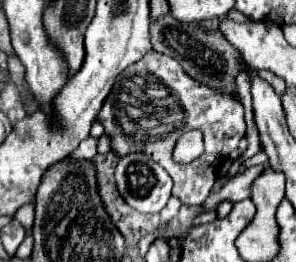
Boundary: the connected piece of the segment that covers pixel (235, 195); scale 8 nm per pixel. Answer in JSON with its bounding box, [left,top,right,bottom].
[200,165,264,213]

